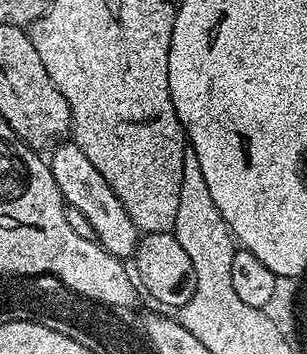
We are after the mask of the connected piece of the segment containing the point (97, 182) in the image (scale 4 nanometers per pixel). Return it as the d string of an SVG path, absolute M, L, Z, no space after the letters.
M72 140L59 141L50 151L48 165L52 180L56 180L56 188L60 188L63 202L78 209L88 219L98 245L103 246L112 256L129 259L138 247L140 231L136 224L132 224L132 216L128 216L124 204L120 204L120 196L116 196L116 192L108 188L108 180L100 176L100 171L92 165L92 160L88 160L88 156L84 156L84 152L80 152L80 148Z

